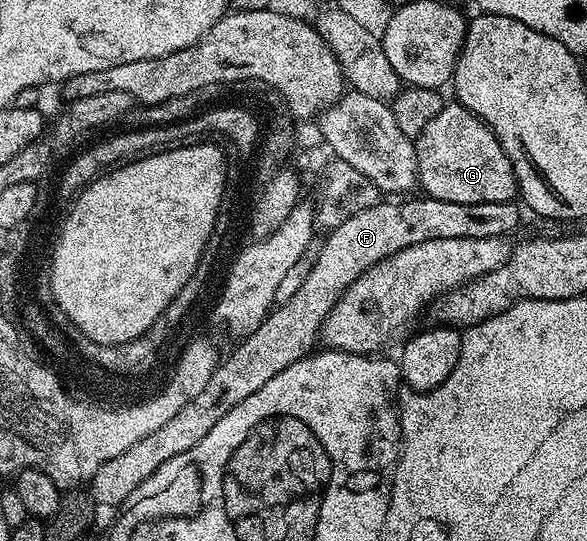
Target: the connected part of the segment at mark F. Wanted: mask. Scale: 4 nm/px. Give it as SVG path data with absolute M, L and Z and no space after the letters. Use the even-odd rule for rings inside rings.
M428 196L410 197L408 200L382 200L363 212L355 212L351 220L343 220L335 229L328 231L321 255L316 255L303 288L269 311L255 332L246 334L236 343L229 355L220 359L217 371L207 380L203 392L195 396L163 428L143 436L139 444L127 448L123 456L115 456L95 472L91 480L91 497L98 507L117 506L128 503L131 492L139 488L159 467L175 456L195 448L235 404L243 404L247 396L259 392L271 376L279 376L283 368L291 368L301 358L314 353L317 337L325 326L325 317L337 306L355 280L363 276L375 264L385 261L403 248L423 244L436 238L505 238L521 222L518 203L496 202L495 204L451 204L447 200L435 200ZM409 201L410 202L405 202ZM401 202L401 203L397 203Z

